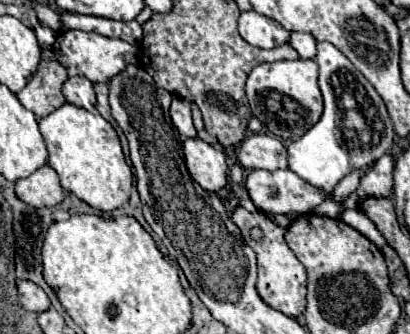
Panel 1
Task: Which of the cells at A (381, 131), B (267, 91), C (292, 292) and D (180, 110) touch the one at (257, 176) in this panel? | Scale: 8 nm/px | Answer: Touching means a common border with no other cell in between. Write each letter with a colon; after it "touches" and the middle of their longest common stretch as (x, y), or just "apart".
A: touches (308, 182)
B: apart
C: touches (264, 211)
D: apart

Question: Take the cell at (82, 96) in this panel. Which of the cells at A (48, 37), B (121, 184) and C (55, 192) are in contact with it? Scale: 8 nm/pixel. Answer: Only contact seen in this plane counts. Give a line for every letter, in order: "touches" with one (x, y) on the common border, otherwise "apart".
A: apart
B: touches (81, 108)
C: apart

